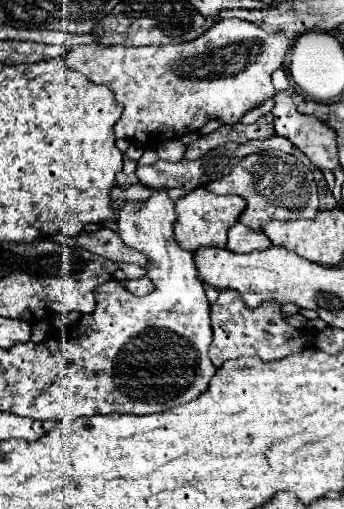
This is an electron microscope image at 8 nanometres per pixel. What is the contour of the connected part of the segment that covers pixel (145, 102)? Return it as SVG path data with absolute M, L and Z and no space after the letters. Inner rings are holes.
M219 19L213 23L205 35L187 43L169 43L159 47L105 47L105 45L79 45L65 55L69 69L83 73L89 81L107 85L115 101L123 105L123 115L115 123L115 135L121 139L143 141L135 143L141 147L157 147L165 139L179 139L185 133L199 131L207 121L217 119L223 125L239 123L245 113L263 105L273 97L275 87L271 83L271 73L283 65L293 39L285 33L267 33L255 23L245 23L241 19Z

